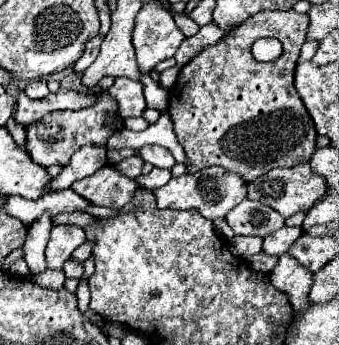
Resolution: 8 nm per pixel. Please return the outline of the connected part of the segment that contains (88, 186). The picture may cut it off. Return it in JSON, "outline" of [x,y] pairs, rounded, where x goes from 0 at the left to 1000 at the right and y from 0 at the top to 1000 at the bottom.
{"outline":[[[298,481],[286,504],[239,516],[209,539],[233,568],[257,574],[286,597],[322,603],[363,603],[386,586],[392,562],[404,557],[404,528],[357,504],[339,481]]]}

